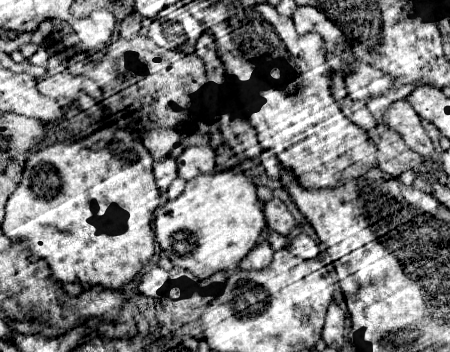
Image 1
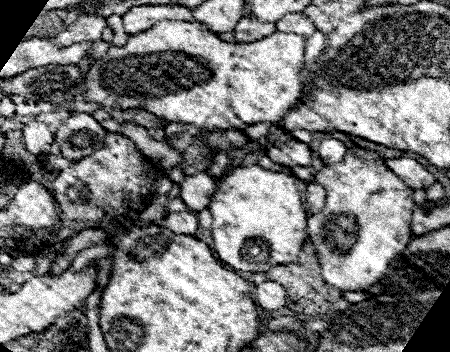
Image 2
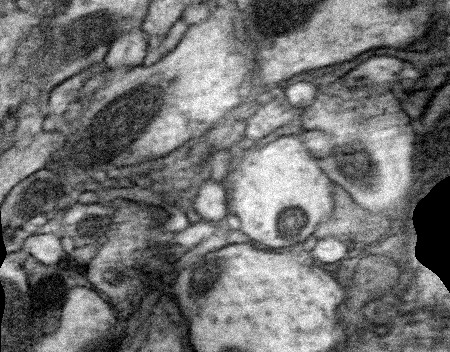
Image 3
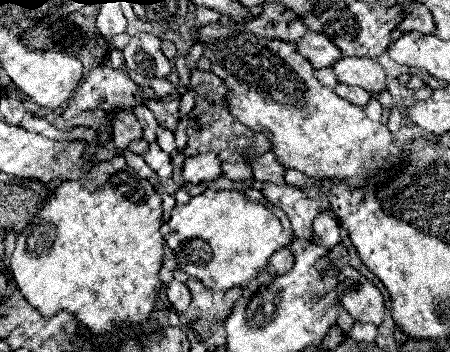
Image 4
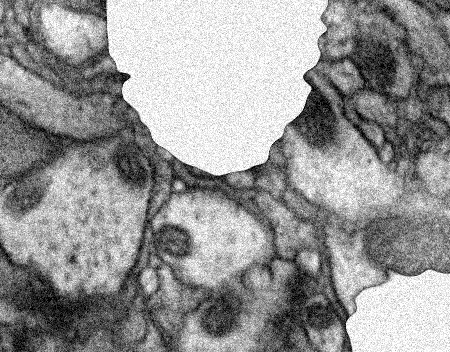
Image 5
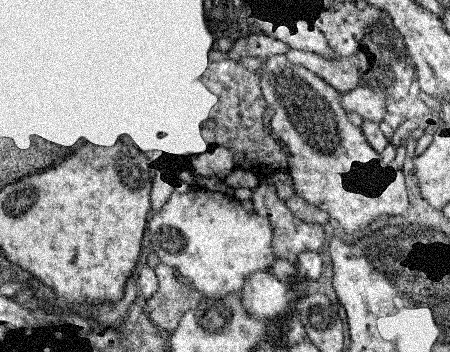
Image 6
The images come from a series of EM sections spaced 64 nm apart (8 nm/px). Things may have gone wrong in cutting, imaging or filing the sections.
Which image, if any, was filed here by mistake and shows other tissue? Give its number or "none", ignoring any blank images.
none

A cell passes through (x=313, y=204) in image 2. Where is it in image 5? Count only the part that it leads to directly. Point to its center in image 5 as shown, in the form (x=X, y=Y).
(x=260, y=279)

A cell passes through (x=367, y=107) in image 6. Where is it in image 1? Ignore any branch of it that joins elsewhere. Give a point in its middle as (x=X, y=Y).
(x=400, y=116)

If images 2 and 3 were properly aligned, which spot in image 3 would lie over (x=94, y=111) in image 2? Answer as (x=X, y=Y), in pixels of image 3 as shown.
(x=80, y=197)

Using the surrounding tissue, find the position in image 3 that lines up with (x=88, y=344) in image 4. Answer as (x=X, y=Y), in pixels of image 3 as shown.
(x=353, y=351)

